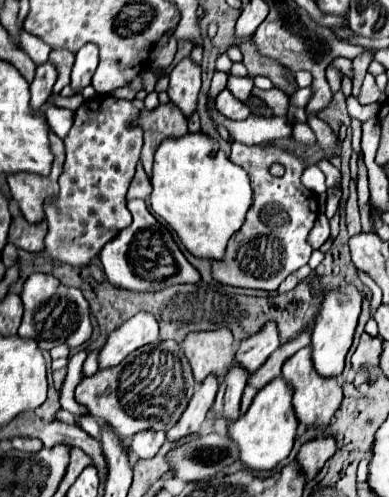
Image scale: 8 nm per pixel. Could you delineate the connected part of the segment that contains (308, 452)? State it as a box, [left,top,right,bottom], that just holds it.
[296,437,336,481]

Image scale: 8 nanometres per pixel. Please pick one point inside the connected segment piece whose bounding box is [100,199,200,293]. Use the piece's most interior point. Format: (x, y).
(143, 258)

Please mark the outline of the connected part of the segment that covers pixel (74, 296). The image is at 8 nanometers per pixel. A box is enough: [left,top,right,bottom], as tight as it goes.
[18,273,92,351]

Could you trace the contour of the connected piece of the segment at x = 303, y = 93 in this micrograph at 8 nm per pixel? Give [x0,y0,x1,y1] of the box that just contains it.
[290,87,312,107]

